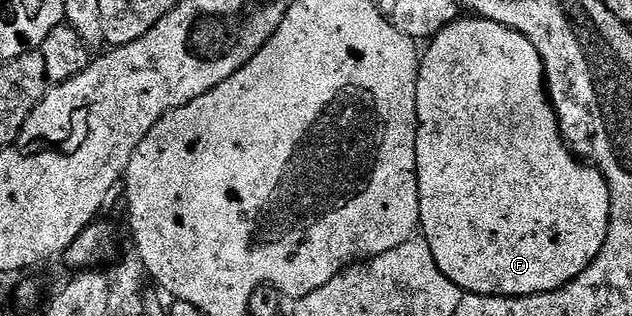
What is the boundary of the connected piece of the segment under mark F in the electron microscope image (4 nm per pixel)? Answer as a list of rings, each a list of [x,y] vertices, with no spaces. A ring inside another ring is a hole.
[[[456,19],[450,25],[439,30],[430,38],[431,46],[427,53],[422,54],[419,63],[419,78],[415,84],[415,162],[417,163],[417,179],[419,180],[419,229],[422,240],[427,242],[429,251],[437,263],[439,272],[445,275],[464,294],[476,293],[482,297],[522,297],[530,299],[534,293],[552,293],[554,289],[567,284],[568,281],[579,276],[590,266],[591,262],[598,258],[599,253],[607,244],[607,229],[610,226],[610,201],[603,201],[603,221],[599,221],[599,205],[591,205],[587,201],[587,193],[575,201],[571,197],[571,205],[567,205],[567,177],[547,177],[539,189],[543,189],[543,201],[539,201],[539,213],[535,213],[535,173],[531,173],[531,165],[527,161],[535,161],[535,157],[527,157],[527,153],[519,153],[519,129],[561,129],[557,122],[557,115],[551,107],[550,100],[535,101],[535,109],[539,113],[519,113],[519,97],[549,97],[547,86],[544,85],[515,85],[515,81],[545,81],[543,72],[543,60],[538,51],[529,43],[527,37],[523,37],[514,29],[506,29],[495,21],[482,19]],[[487,221],[495,221],[495,237],[487,237]]]

